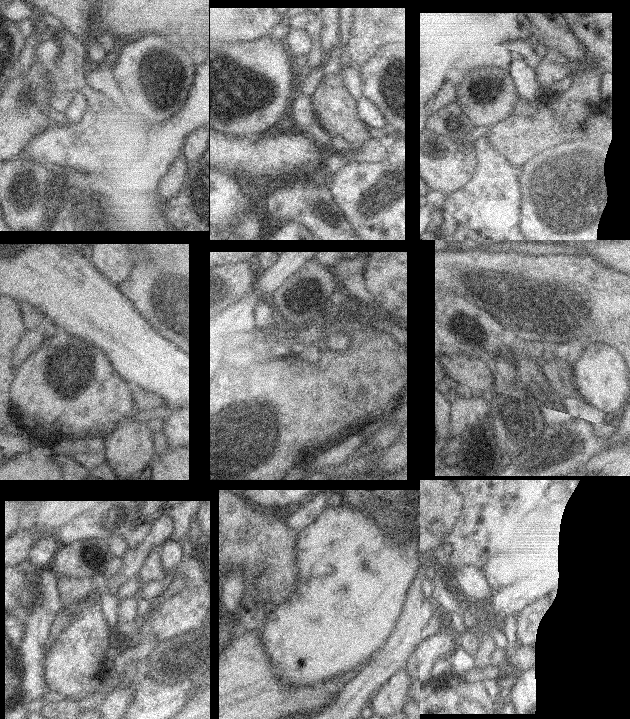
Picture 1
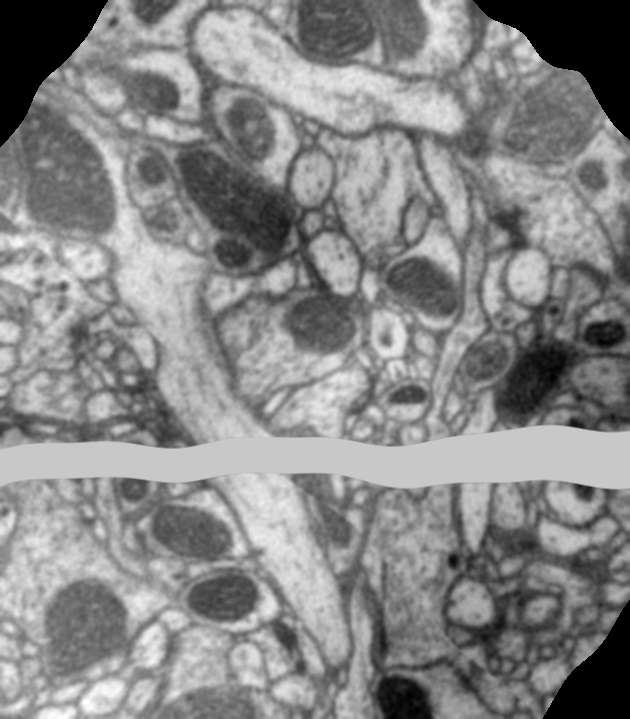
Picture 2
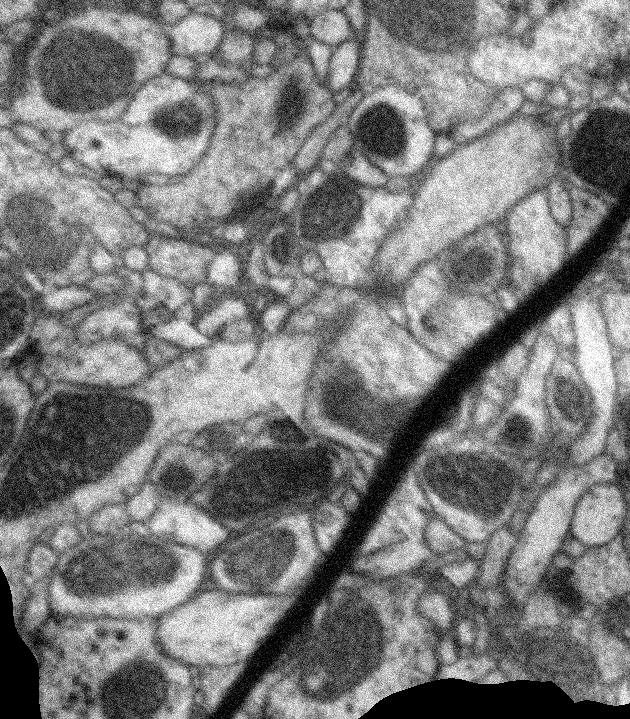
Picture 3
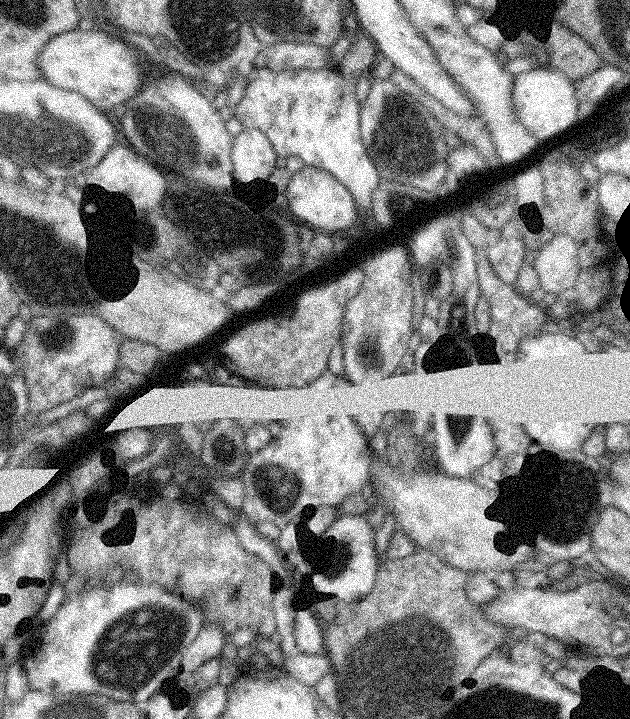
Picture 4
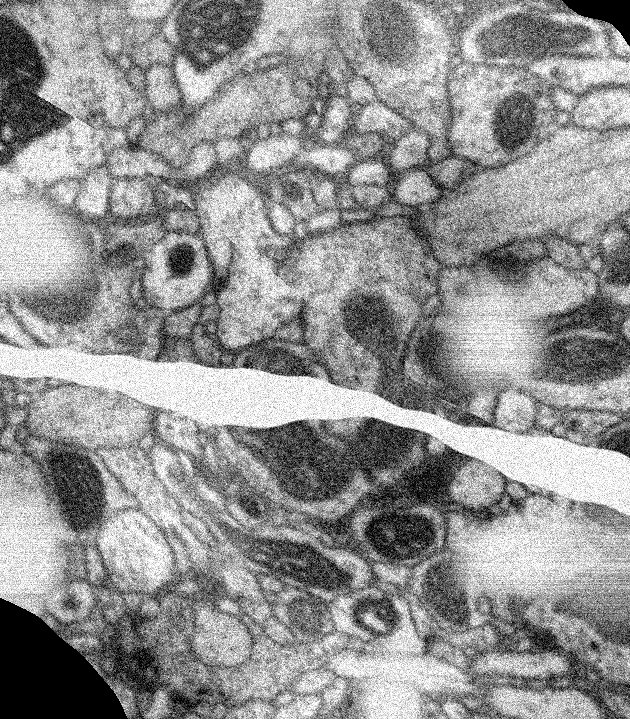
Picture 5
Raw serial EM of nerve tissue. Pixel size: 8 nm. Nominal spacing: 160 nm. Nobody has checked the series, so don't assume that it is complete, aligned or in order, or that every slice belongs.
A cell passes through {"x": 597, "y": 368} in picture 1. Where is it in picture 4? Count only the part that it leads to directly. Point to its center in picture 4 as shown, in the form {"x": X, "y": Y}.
{"x": 549, "y": 107}

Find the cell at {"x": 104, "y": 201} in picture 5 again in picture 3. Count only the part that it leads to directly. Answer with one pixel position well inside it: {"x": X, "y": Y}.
{"x": 331, "y": 26}

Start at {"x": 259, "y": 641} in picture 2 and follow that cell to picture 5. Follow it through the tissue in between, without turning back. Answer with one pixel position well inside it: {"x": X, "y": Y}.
{"x": 72, "y": 304}

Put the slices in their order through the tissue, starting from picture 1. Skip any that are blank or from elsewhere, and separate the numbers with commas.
1, 2, 3, 4, 5

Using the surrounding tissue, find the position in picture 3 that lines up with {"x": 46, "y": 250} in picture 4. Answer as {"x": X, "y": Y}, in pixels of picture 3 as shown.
{"x": 60, "y": 457}

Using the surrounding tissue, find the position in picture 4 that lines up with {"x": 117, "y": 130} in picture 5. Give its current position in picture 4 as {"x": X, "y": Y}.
{"x": 269, "y": 633}

